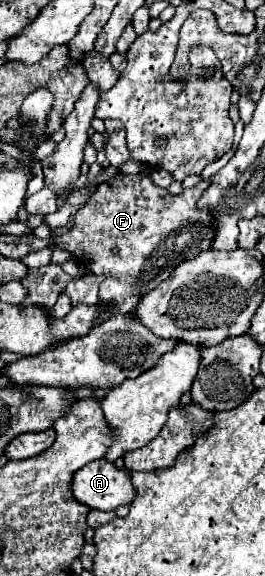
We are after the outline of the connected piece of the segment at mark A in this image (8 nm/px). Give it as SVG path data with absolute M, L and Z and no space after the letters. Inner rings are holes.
M105 459L91 461L73 475L73 495L89 509L113 511L121 505L129 505L135 493L131 473L117 469Z

